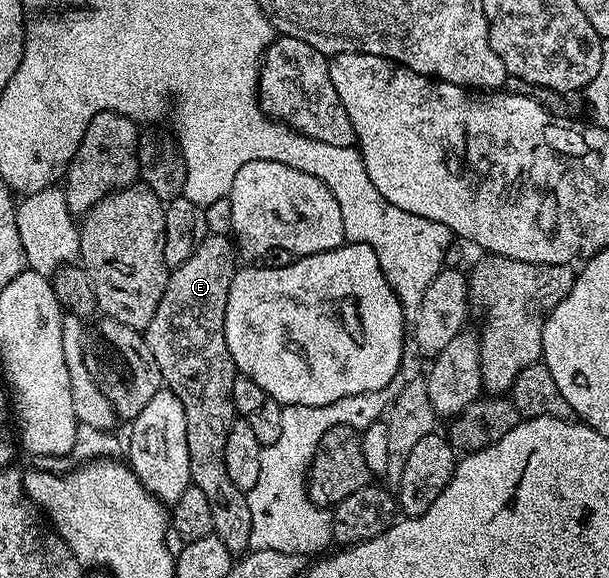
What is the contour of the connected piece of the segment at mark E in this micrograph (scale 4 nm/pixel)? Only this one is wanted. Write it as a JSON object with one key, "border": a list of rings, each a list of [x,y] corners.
{"border":[[[209,233],[200,241],[196,253],[184,265],[170,271],[164,285],[164,297],[152,313],[152,321],[144,328],[146,343],[160,365],[162,382],[184,405],[188,421],[188,465],[190,481],[204,492],[212,509],[214,535],[228,545],[232,553],[250,547],[252,512],[248,509],[247,492],[236,489],[224,466],[224,437],[234,423],[232,381],[234,362],[224,341],[224,309],[228,305],[228,289],[236,270],[236,247],[225,235]]]}

